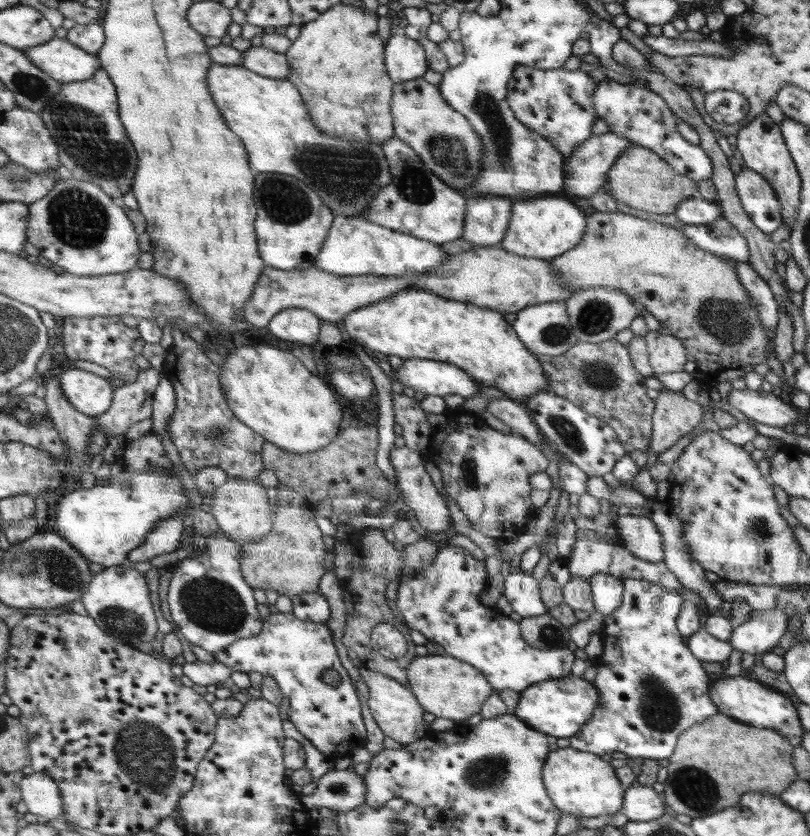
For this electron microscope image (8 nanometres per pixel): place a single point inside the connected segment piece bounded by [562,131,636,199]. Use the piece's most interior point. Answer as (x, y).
(586, 170)

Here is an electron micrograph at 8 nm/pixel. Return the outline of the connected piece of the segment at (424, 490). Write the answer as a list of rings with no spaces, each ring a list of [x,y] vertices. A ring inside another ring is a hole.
[[[406,447],[393,448],[390,453],[390,463],[396,473],[396,483],[399,491],[402,491],[402,501],[412,509],[418,522],[433,534],[446,530],[450,524],[450,515],[447,504],[438,490],[432,484],[430,476],[427,474],[420,454],[409,450]]]

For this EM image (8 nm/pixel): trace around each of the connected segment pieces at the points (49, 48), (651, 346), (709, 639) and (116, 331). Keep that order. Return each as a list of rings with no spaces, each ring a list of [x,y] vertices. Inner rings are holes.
[[[57,37],[24,51],[36,66],[63,83],[88,80],[102,69],[98,54],[90,54],[70,39]]]
[[[648,331],[643,336],[647,342],[653,372],[664,374],[684,371],[686,348],[679,338],[668,332]]]
[[[704,628],[692,634],[691,637],[685,638],[685,641],[691,653],[702,662],[720,662],[720,660],[726,660],[732,652],[731,643],[708,634]]]
[[[66,317],[64,319],[65,354],[73,361],[88,360],[96,362],[111,371],[115,378],[128,383],[139,381],[141,365],[136,358],[144,352],[146,340],[138,327],[130,327],[120,317]]]

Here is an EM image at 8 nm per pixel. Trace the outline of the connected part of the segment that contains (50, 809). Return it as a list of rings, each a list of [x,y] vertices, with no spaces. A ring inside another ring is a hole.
[[[32,773],[22,782],[23,800],[41,820],[62,818],[65,804],[59,782],[49,774]]]

